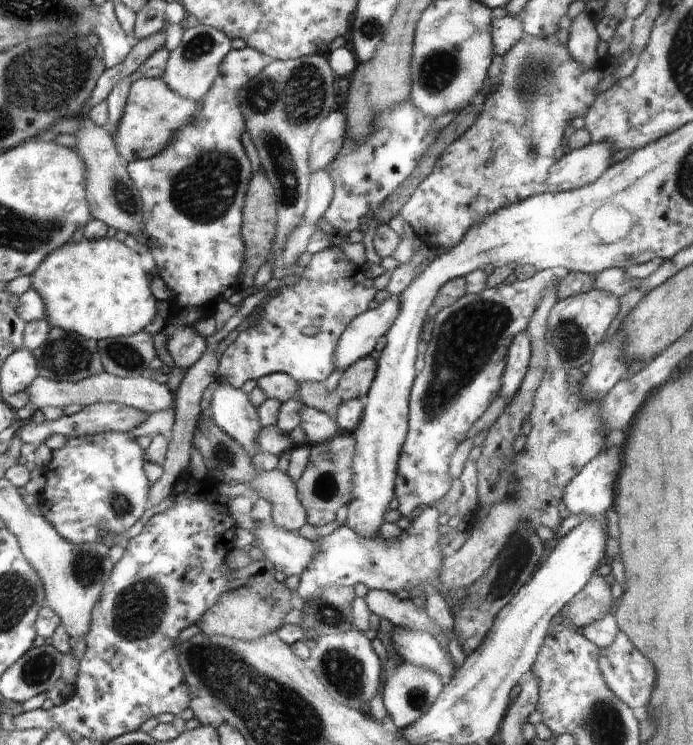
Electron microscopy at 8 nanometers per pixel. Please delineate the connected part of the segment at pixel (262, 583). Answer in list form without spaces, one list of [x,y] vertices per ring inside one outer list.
[[[265,559],[253,561],[240,569],[230,569],[230,588],[220,594],[212,610],[206,610],[200,622],[196,622],[200,632],[206,636],[220,635],[243,641],[274,634],[284,624],[284,616],[288,614],[288,610],[292,609],[290,602],[293,593],[284,582],[274,579],[275,571],[273,564]]]

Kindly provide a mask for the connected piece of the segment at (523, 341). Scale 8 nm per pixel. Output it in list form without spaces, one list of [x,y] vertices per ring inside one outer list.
[[[526,332],[517,334],[508,347],[506,368],[502,376],[502,388],[500,388],[500,395],[506,400],[509,401],[520,388],[529,367],[530,357],[531,342],[528,334]]]

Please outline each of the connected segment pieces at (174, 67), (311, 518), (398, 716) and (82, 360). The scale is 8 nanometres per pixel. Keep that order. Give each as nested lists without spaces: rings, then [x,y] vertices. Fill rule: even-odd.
[[[197,25],[185,28],[180,44],[169,51],[166,68],[162,78],[164,82],[180,96],[196,100],[202,100],[208,90],[212,88],[220,62],[224,56],[232,49],[230,38],[221,30],[216,30],[208,25]]]
[[[339,432],[334,438],[311,444],[309,459],[296,482],[297,498],[305,508],[309,528],[320,529],[336,518],[336,512],[350,502],[352,494],[352,460],[354,460],[356,440],[351,432]]]
[[[405,661],[388,674],[385,682],[382,702],[388,716],[399,729],[414,724],[418,718],[424,716],[436,702],[445,683],[440,674],[436,674],[436,672],[432,672],[428,668],[414,666]]]
[[[51,327],[50,334],[46,336],[42,346],[31,353],[36,361],[38,374],[42,378],[74,383],[105,371],[97,352],[97,344],[98,341],[82,338],[80,334],[64,332],[60,328]]]

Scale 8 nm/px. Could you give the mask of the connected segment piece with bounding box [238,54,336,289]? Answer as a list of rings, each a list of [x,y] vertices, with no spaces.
[[[315,54],[288,59],[287,61],[270,60],[264,70],[251,81],[247,81],[238,94],[240,110],[242,110],[244,122],[246,122],[246,137],[252,138],[256,152],[260,156],[260,162],[262,162],[260,170],[266,174],[266,178],[274,186],[277,208],[276,234],[274,234],[274,242],[272,242],[272,250],[270,250],[270,257],[275,257],[276,262],[273,265],[266,263],[256,272],[253,284],[259,289],[262,289],[273,278],[272,272],[274,272],[275,265],[280,263],[279,259],[284,246],[286,246],[286,240],[290,238],[290,234],[300,224],[301,216],[306,210],[308,187],[312,174],[312,170],[308,166],[310,143],[320,123],[334,110],[334,102],[336,102],[336,94],[334,94],[335,74],[324,56]]]

